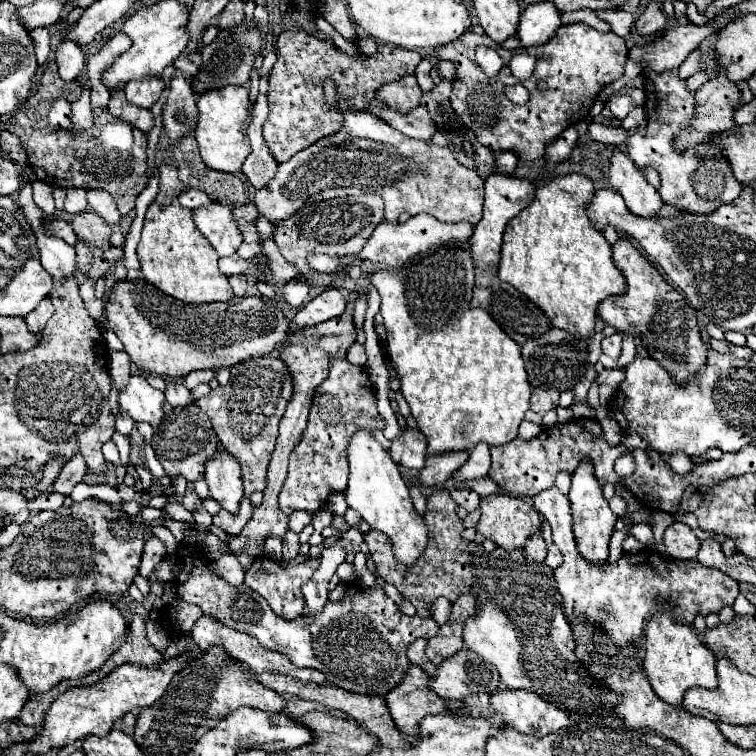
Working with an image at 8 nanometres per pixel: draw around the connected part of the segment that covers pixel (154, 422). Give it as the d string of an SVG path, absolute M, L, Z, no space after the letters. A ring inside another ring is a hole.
M133 374L125 388L119 390L119 406L135 422L149 422L153 428L159 426L163 418L165 394L153 388L145 376Z

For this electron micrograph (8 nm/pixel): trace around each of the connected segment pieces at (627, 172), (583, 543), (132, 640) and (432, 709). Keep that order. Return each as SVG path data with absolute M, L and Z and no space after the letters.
M615 150L609 160L609 184L617 190L627 208L637 216L655 216L663 206L659 192L645 180L643 172L621 150Z
M583 458L571 476L569 500L573 510L573 532L575 532L575 540L581 556L593 564L605 564L609 556L609 538L613 534L617 516L611 512L609 502L603 496L603 488L593 474L593 462L589 462L589 458Z
M133 618L129 624L127 640L123 646L93 674L105 674L121 664L137 664L137 666L157 666L163 660L161 652L147 640L143 618Z
M411 664L405 678L385 694L385 702L395 726L409 738L417 738L417 724L423 716L439 714L443 710L451 712L461 706L461 702L445 700L429 690L427 674L417 664Z

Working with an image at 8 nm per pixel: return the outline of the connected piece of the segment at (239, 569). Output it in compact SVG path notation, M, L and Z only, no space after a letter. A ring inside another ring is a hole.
M221 556L219 560L215 560L209 566L213 572L217 572L221 578L225 578L229 584L233 586L241 586L243 578L245 578L245 570L243 566L237 562L235 556Z

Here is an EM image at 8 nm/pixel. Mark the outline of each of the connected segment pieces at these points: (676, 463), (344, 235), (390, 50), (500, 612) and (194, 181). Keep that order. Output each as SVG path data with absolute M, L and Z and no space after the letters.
M673 454L667 462L681 476L685 476L685 474L689 474L689 470L693 470L693 460L689 456L685 456L685 454Z
M377 194L365 196L339 196L333 200L315 202L291 214L289 220L275 224L275 244L279 246L283 258L299 270L299 278L307 280L309 286L329 288L337 278L333 274L317 272L309 266L307 256L311 254L327 254L331 258L343 258L351 254L359 254L365 246L367 238L375 230L375 226L383 222L383 198Z
M303 30L281 32L277 38L277 62L269 72L269 118L263 126L263 138L271 148L277 162L285 162L295 156L301 148L311 146L323 136L339 132L343 126L341 114L329 108L323 100L323 80L333 78L337 88L341 88L343 106L355 110L367 110L373 94L385 82L397 82L401 76L415 72L421 54L415 50L405 50L399 46L379 44L377 54L363 60L353 60L329 42L319 40Z
M435 490L427 498L423 520L429 530L429 544L413 568L397 562L392 543L385 534L374 530L365 534L364 541L369 544L377 574L397 586L397 590L417 608L419 616L425 618L431 616L429 608L439 596L453 602L461 594L475 594L479 604L477 614L465 620L463 642L499 670L501 682L507 688L531 690L569 714L597 714L599 710L615 712L613 706L619 700L617 694L595 680L573 652L569 622L561 610L561 594L555 586L553 570L549 570L545 562L525 560L523 550L509 552L495 548L493 552L485 552L481 544L463 540L463 522L455 514L455 508L457 504L445 490Z
M185 136L175 144L173 158L175 158L173 164L179 170L179 180L185 186L203 190L213 202L231 206L243 206L247 202L241 178L235 174L209 170L201 162L197 142L193 136Z

